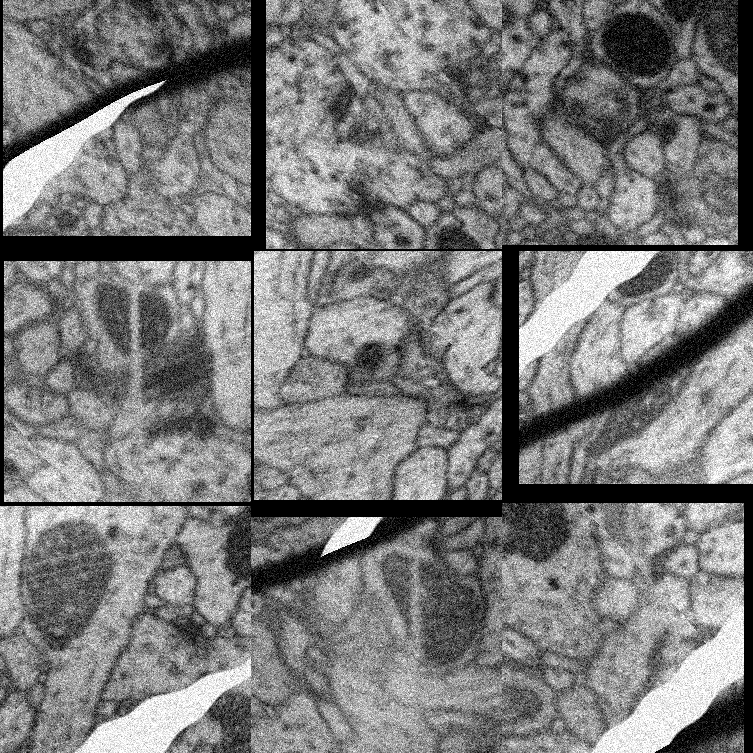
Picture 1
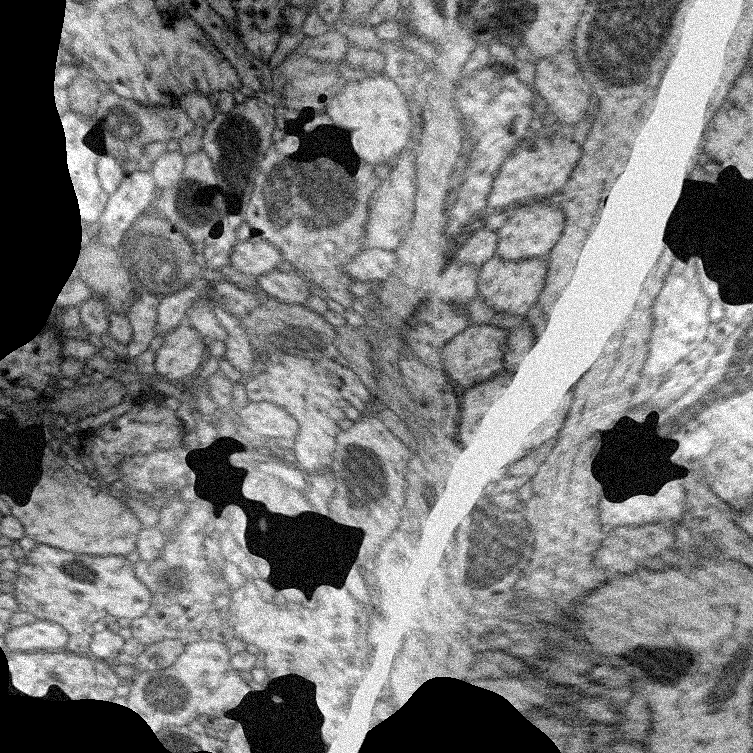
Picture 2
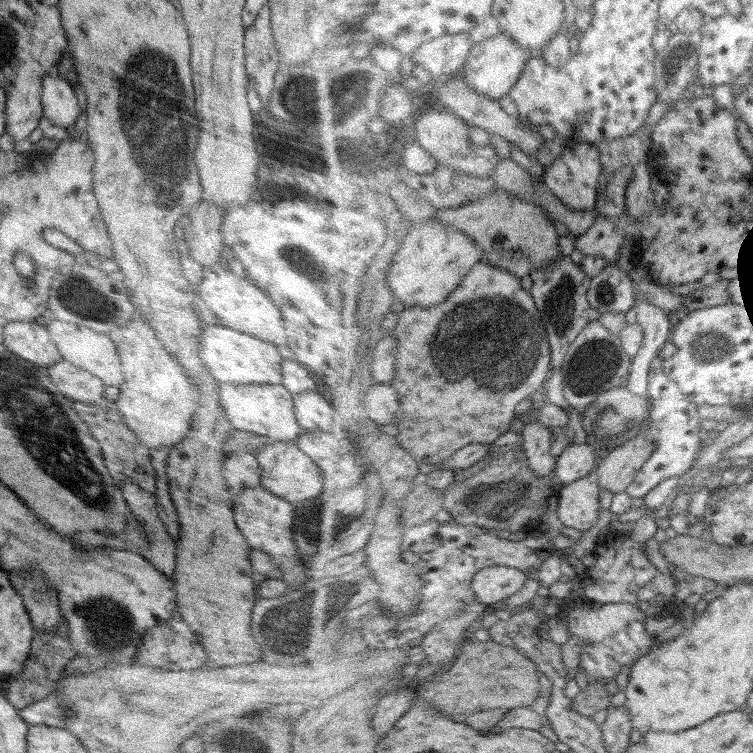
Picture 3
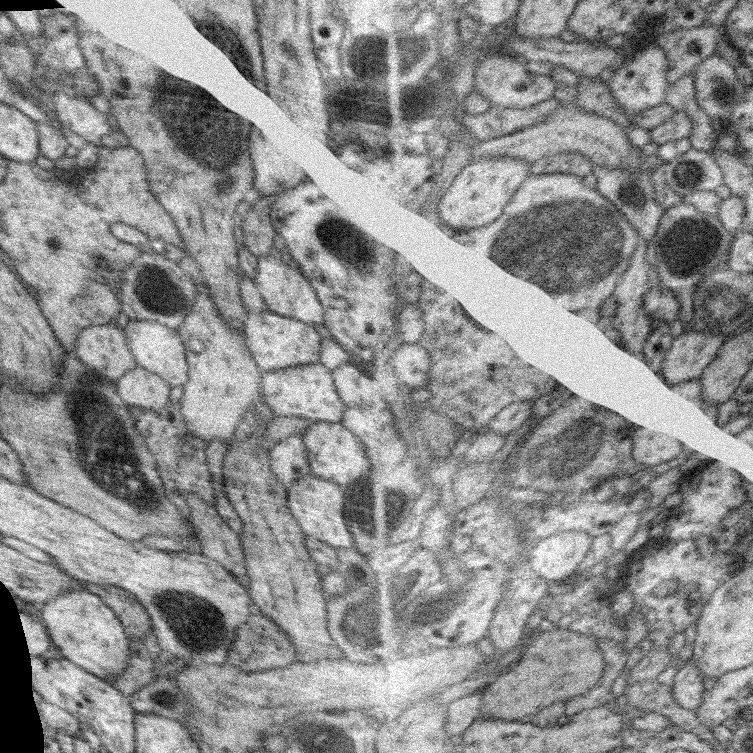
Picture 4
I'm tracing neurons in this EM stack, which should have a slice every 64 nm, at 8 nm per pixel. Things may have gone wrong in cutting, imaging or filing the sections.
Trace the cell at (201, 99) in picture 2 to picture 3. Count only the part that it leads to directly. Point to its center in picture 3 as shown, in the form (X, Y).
(613, 290)

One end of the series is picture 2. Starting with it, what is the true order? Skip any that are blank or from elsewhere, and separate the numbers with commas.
2, 1, 3, 4

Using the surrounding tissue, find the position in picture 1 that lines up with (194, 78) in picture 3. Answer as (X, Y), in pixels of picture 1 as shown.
(19, 547)

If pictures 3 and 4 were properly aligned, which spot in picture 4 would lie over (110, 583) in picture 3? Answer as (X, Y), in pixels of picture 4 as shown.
(187, 583)

